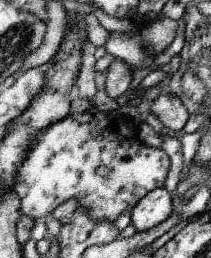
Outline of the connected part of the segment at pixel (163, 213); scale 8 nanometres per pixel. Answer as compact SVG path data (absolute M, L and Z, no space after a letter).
M158 188L145 195L131 209L130 221L137 232L147 232L165 222L172 215L172 198L166 188Z

